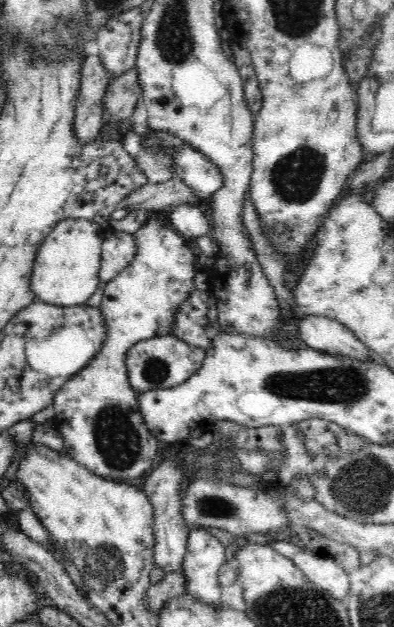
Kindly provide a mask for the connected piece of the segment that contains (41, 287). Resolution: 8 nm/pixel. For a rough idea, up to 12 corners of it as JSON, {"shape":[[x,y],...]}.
{"shape":[[55,225],[33,265],[36,299],[85,304],[98,289],[103,225]]}

